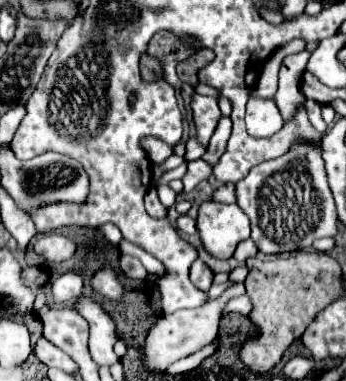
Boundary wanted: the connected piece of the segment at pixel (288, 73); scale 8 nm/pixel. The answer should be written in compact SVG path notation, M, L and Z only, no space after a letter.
M301 51L295 55L289 55L283 59L279 69L279 91L275 95L275 103L283 115L283 119L289 119L301 101L305 101L303 93L299 93L299 77L307 67L307 61L311 57L311 51Z

